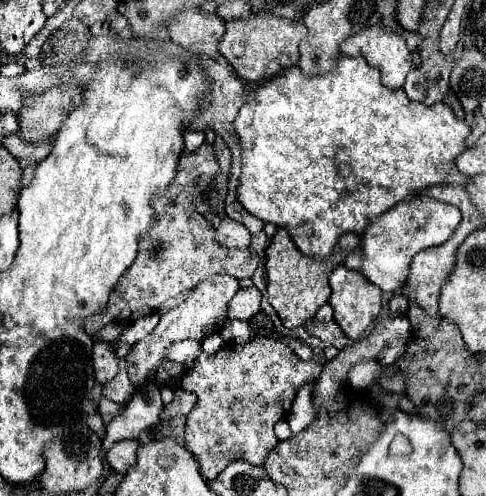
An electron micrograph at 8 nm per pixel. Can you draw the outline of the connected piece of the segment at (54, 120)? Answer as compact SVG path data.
M61 84L47 90L41 96L27 96L19 112L17 136L27 142L49 140L61 126L61 122L81 102L83 88L77 84Z

